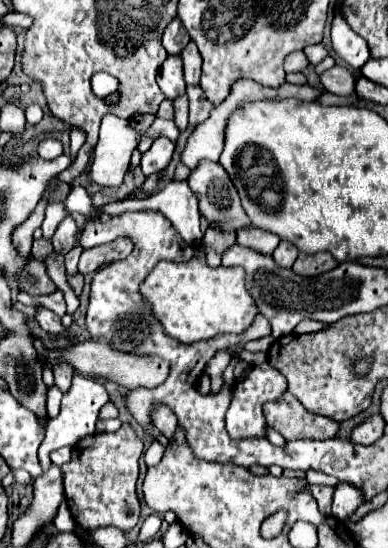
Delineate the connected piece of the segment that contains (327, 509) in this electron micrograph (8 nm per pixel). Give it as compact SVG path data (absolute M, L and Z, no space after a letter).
M307 484L304 489L317 500L319 511L324 515L330 516L334 488L330 486Z

